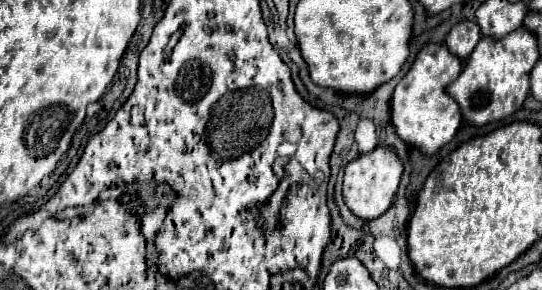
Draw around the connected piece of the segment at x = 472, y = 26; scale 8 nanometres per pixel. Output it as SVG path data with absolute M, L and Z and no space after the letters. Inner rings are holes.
M460 21L450 29L446 37L446 47L460 59L468 59L480 37L480 27L474 21Z

